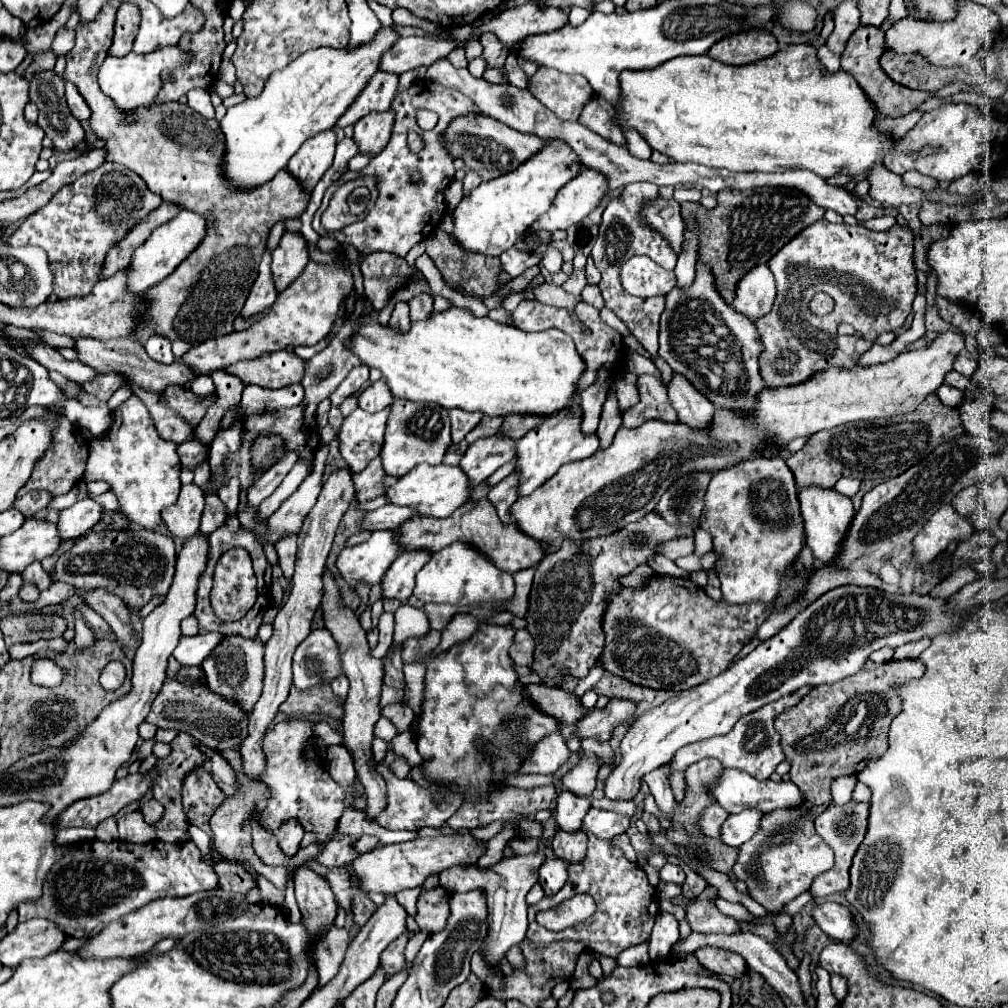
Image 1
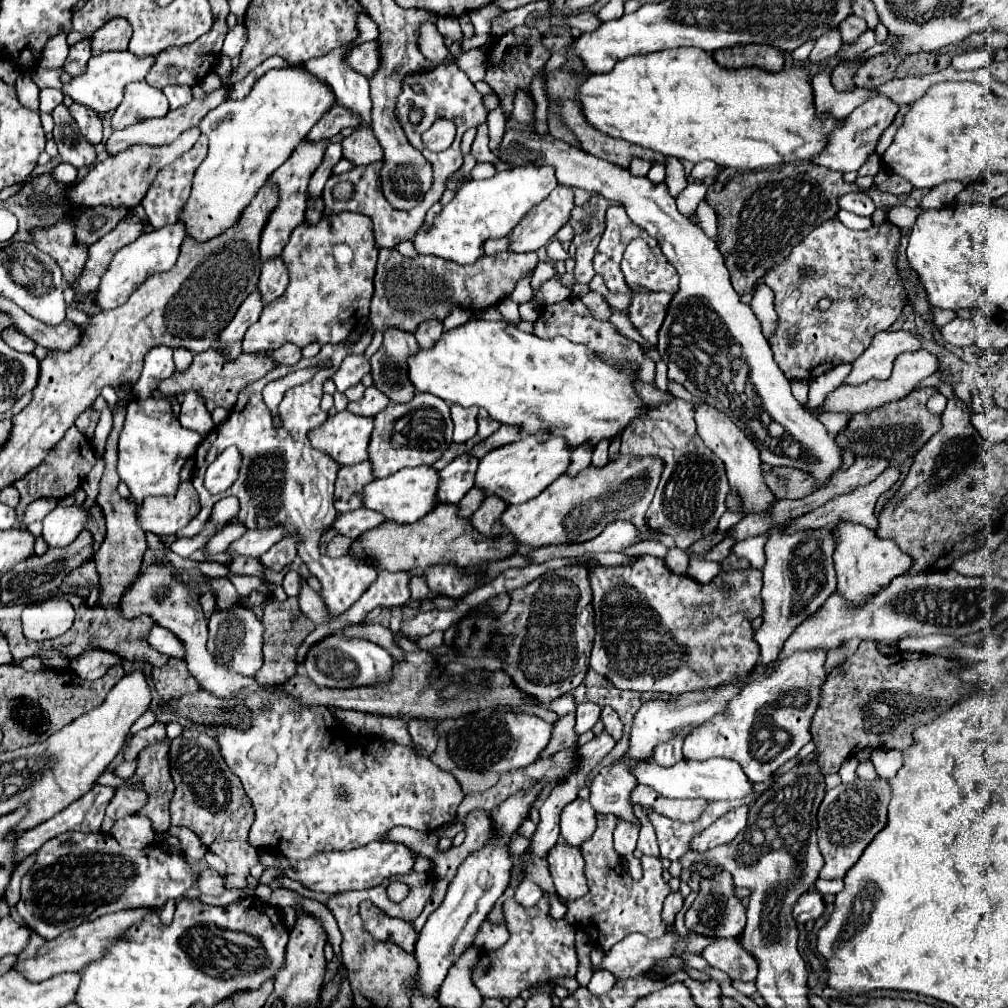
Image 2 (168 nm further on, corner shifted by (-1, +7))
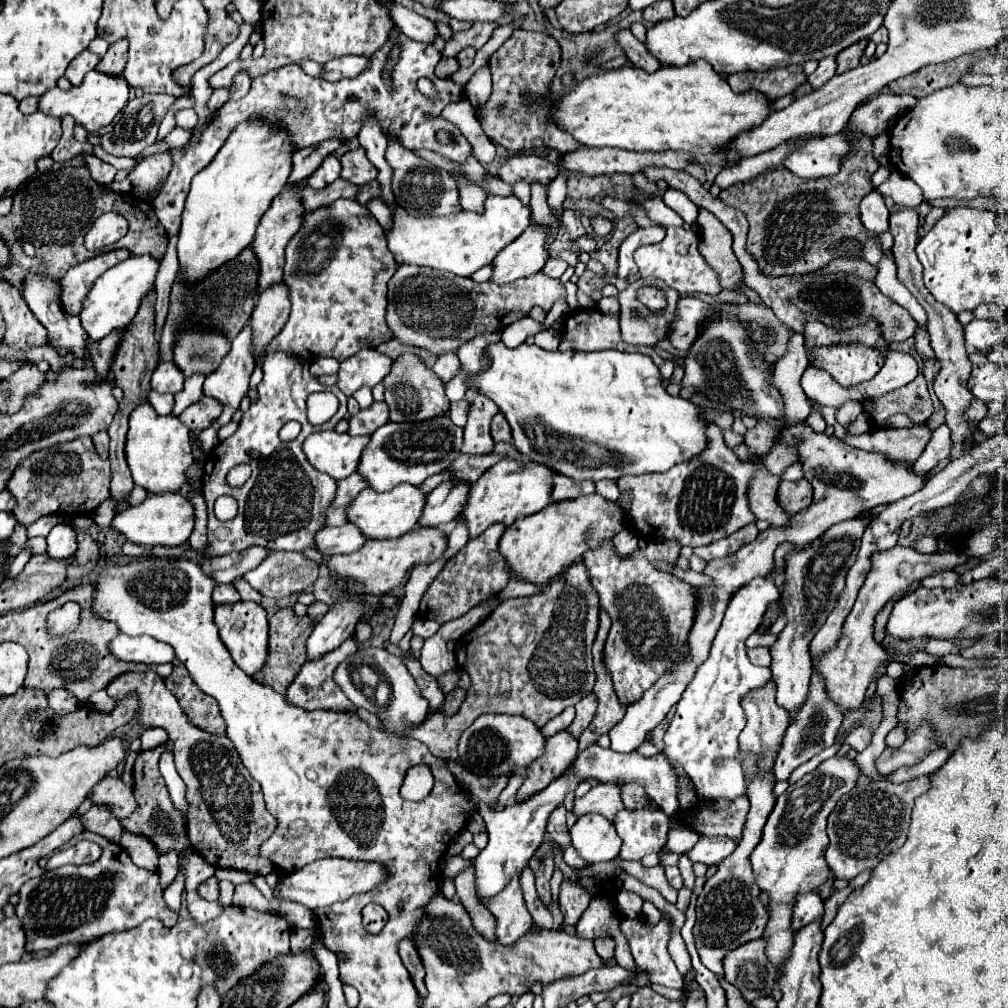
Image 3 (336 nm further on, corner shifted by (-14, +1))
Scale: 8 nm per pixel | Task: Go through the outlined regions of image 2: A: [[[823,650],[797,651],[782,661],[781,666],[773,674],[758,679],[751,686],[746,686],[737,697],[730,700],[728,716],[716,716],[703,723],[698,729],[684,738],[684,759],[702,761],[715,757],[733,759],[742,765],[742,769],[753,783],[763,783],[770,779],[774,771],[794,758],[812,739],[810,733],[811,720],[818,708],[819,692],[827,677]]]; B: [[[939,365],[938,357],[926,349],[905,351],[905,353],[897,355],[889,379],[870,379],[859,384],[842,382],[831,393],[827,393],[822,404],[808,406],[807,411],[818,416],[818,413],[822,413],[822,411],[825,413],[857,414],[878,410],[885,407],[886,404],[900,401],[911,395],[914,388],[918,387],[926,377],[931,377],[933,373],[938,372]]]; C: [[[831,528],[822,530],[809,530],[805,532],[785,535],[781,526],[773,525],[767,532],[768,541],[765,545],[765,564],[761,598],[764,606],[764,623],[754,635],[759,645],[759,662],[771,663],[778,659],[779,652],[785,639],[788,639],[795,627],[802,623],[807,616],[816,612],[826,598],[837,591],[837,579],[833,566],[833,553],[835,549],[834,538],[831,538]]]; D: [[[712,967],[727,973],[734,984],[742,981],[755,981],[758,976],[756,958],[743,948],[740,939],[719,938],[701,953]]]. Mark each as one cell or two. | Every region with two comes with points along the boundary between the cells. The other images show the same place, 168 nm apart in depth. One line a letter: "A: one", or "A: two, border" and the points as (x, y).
A: one
B: one
C: one
D: one

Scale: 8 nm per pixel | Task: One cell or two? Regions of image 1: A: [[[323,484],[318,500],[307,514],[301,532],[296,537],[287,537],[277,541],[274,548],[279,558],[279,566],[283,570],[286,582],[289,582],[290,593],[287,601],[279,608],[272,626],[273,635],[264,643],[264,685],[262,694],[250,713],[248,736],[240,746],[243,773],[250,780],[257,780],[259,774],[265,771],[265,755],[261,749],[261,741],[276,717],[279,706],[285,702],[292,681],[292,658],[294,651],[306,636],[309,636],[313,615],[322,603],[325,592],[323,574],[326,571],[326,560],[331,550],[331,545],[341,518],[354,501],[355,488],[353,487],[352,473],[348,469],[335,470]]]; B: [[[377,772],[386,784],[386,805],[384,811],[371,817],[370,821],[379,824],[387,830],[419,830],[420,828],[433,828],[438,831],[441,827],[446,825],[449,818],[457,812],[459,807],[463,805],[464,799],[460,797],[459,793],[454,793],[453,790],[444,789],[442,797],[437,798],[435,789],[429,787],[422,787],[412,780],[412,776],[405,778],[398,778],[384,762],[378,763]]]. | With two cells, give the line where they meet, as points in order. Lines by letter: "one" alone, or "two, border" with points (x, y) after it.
A: two, border (296, 537), (297, 550), (291, 585)
B: one

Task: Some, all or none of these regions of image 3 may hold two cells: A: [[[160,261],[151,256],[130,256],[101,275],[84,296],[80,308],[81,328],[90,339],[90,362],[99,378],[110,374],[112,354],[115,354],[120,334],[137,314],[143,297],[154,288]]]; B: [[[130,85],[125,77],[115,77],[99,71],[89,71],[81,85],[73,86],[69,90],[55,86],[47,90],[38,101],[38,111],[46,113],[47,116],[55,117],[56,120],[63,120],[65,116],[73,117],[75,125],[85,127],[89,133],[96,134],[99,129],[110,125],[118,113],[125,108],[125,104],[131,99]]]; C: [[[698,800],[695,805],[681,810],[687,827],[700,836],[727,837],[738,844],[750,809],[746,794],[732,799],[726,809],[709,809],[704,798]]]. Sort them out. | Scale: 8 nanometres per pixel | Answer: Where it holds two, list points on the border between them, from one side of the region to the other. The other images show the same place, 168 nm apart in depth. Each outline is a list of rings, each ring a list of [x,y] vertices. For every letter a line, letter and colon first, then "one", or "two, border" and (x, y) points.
A: two, border (121, 330), (118, 329), (100, 340), (90, 342)
B: one
C: one

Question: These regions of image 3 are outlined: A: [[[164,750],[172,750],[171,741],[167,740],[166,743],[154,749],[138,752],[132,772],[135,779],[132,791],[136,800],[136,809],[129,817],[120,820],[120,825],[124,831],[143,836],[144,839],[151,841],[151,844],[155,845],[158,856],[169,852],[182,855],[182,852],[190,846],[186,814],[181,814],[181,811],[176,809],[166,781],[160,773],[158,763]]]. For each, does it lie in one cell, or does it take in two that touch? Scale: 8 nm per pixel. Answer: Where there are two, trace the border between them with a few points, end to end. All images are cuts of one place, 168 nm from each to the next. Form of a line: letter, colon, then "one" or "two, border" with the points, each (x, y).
A: one

